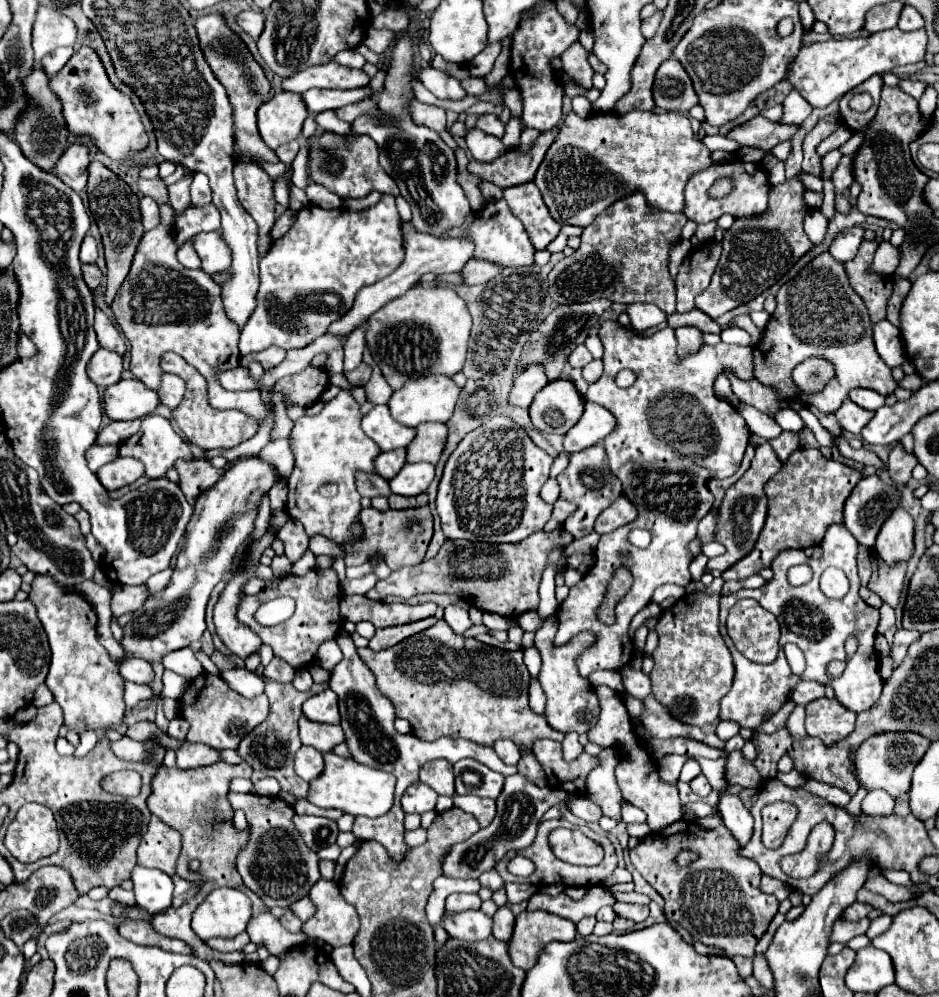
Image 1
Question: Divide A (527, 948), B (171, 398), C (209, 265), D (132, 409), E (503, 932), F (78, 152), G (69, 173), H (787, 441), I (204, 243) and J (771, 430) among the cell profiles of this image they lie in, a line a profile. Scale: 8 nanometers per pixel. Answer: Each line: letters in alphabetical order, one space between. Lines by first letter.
A
B
C I
D
E
F G
H
J

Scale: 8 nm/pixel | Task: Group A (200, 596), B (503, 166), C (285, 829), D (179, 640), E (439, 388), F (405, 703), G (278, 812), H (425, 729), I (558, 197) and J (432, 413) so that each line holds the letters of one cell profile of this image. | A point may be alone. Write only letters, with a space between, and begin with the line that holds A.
A D
B
C G
E J
F H
I

